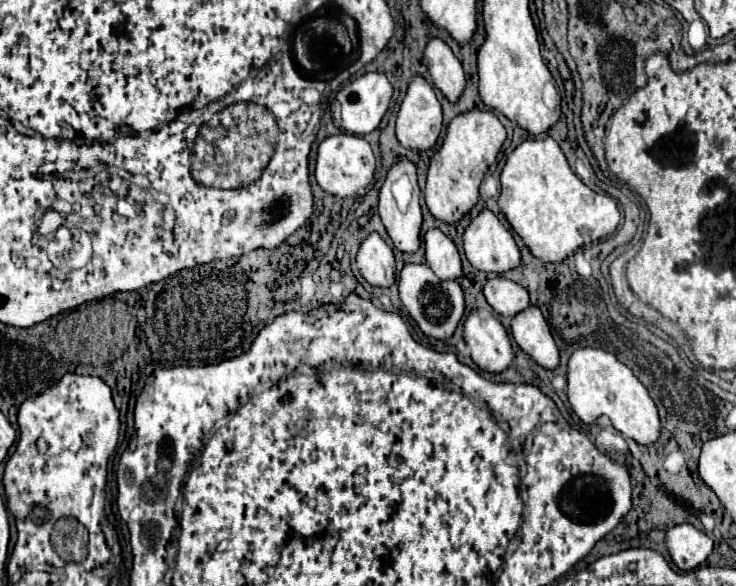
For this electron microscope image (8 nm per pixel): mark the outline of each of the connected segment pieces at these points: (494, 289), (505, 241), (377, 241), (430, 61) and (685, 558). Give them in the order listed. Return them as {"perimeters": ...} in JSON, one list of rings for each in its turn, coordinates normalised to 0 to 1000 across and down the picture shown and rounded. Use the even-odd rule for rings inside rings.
{"perimeters":[[[[683,471],[664,474],[656,491],[656,502],[659,502],[664,522],[681,539],[694,543],[719,522],[716,495],[711,488],[705,488],[702,481],[689,478]]],[[[662,355],[640,372],[632,389],[629,427],[637,451],[656,464],[681,468],[708,451],[708,433],[694,396]]],[[[504,396],[488,420],[485,430],[485,457],[493,474],[504,488],[534,488],[537,485],[537,440],[534,427],[523,416],[523,410]]],[[[583,65],[575,102],[583,116],[588,143],[607,164],[607,171],[618,174],[629,160],[632,126],[613,82],[599,65]]],[[[939,894],[914,898],[906,908],[904,928],[906,928],[906,939],[909,939],[914,959],[925,973],[947,969],[950,962],[955,962],[961,956],[961,949],[969,939],[969,922]]]]}

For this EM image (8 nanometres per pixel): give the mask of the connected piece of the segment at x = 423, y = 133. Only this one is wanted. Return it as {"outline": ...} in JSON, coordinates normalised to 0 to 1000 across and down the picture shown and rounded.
{"outline":[[[564,126],[539,191],[539,235],[550,253],[580,256],[594,242],[599,215],[602,195],[588,147]]]}

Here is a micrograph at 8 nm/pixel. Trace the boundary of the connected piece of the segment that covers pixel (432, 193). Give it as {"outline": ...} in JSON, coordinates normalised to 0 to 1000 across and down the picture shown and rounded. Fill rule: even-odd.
{"outline":[[[637,188],[618,198],[607,215],[607,232],[599,253],[588,263],[580,290],[580,314],[577,314],[577,348],[586,365],[602,379],[621,379],[629,365],[635,365],[648,338],[651,338],[651,314],[673,276],[678,253],[686,242],[686,215],[667,188]]]}

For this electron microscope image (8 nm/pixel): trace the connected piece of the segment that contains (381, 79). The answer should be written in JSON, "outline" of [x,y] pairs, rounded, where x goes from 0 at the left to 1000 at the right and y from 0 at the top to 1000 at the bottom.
{"outline":[[[499,123],[469,143],[455,171],[463,177],[461,218],[477,229],[507,225],[529,184],[534,150],[523,126]]]}

